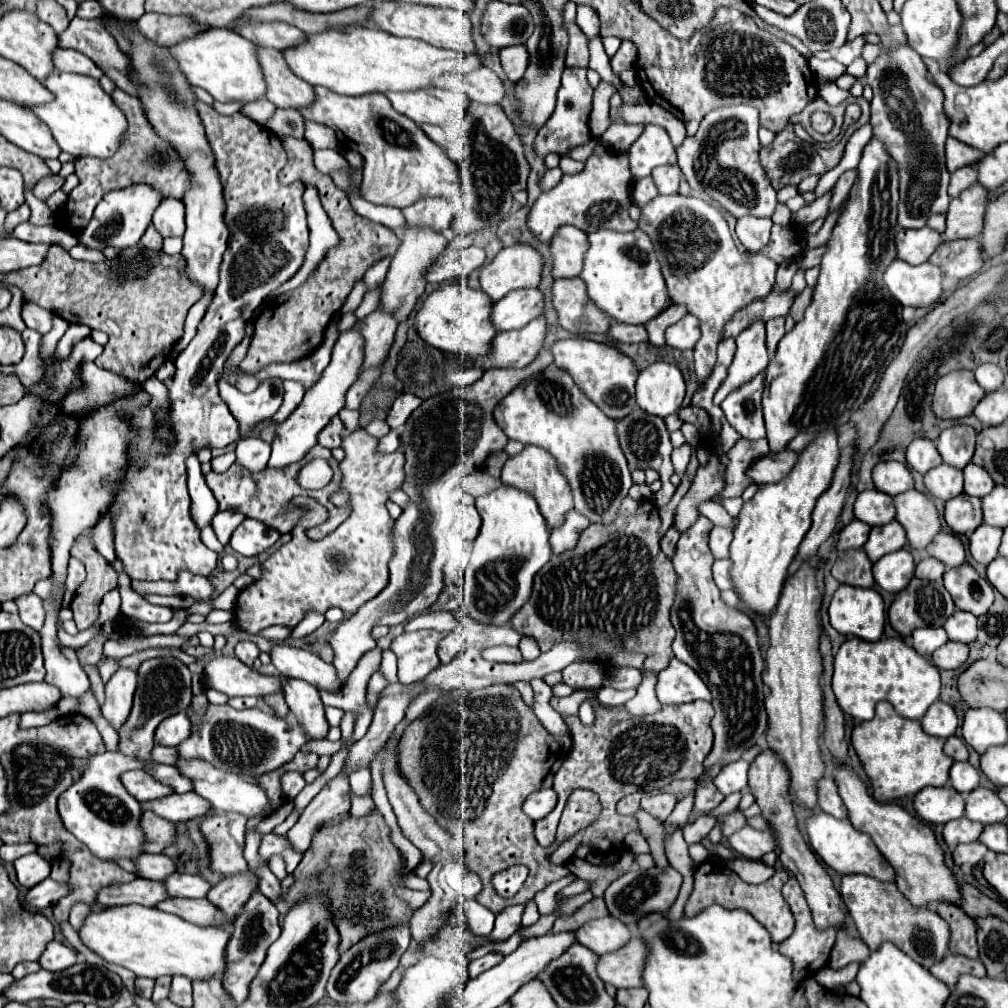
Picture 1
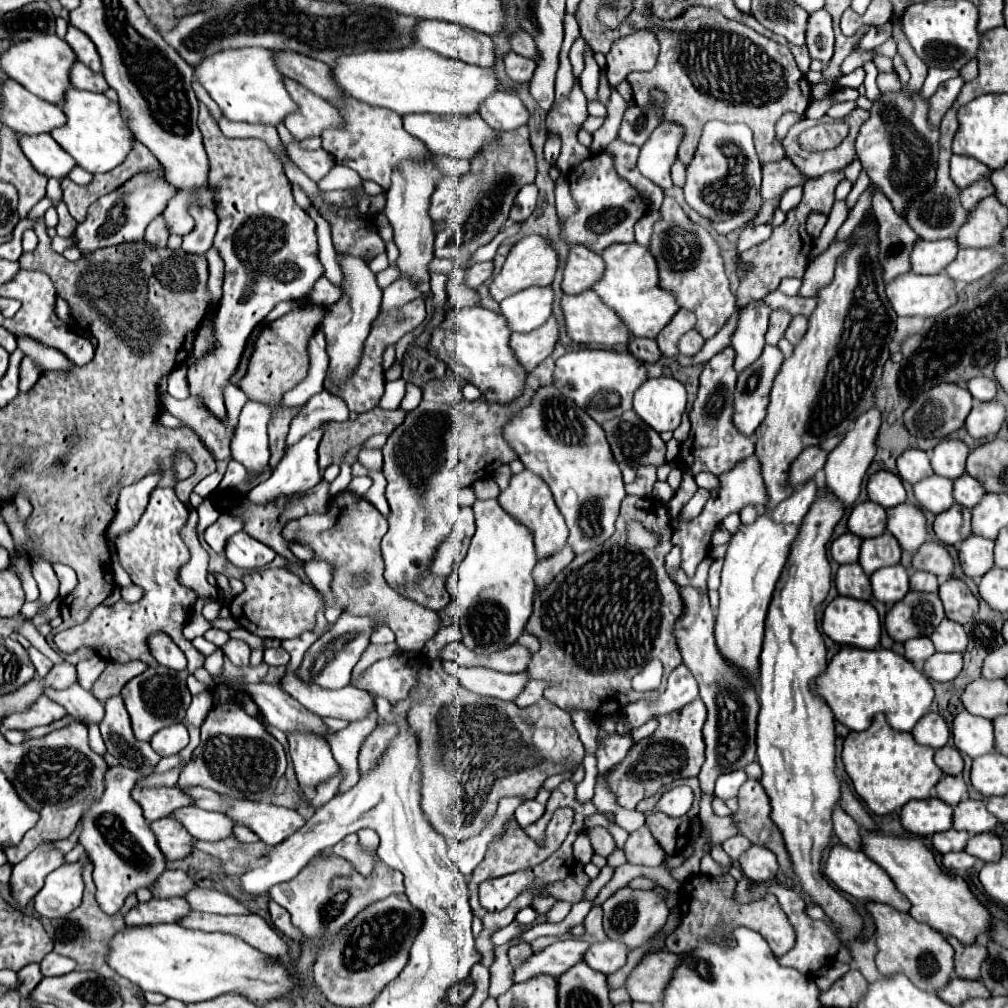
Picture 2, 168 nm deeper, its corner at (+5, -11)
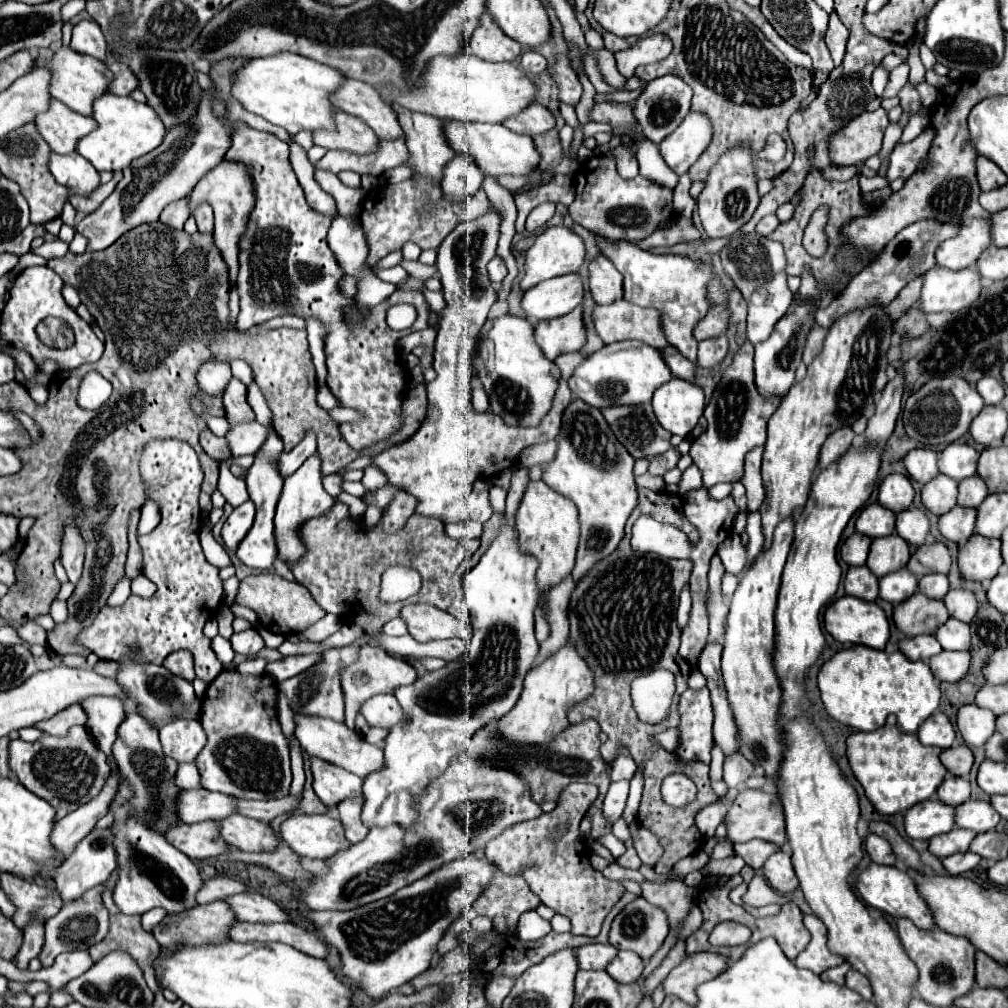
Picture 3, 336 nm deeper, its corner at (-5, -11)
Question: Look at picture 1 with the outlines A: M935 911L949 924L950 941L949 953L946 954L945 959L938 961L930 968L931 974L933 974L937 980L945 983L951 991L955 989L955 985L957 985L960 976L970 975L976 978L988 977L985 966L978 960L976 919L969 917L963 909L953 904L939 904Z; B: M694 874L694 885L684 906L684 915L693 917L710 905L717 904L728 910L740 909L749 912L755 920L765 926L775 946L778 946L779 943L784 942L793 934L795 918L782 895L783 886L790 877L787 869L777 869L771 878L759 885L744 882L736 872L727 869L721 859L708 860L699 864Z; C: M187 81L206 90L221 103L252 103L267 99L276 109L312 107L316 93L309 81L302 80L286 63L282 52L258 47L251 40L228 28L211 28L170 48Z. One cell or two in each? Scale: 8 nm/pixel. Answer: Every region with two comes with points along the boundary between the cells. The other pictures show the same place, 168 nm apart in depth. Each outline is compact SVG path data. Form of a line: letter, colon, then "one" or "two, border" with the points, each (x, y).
A: two, border (949, 953), (963, 955), (977, 959)
B: one
C: two, border (257, 46), (257, 59), (266, 83), (266, 98)

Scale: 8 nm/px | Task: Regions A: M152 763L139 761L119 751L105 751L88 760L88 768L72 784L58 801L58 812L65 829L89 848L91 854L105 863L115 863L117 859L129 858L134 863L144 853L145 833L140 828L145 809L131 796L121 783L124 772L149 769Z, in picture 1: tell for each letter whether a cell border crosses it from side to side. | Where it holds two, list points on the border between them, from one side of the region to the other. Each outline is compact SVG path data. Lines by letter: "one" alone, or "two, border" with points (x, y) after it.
A: one

